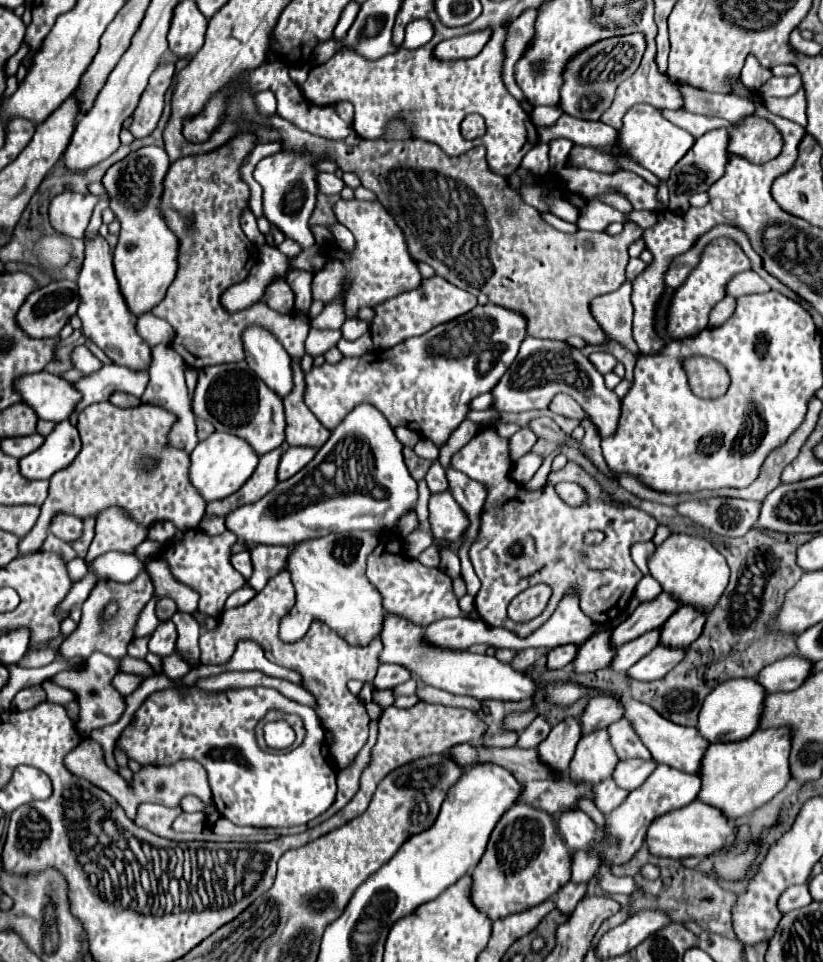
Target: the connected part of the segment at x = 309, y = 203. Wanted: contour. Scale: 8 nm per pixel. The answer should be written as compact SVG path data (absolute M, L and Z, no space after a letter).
M277 152L273 156L263 158L255 166L255 180L263 186L263 214L265 218L279 228L287 238L301 244L303 250L311 248L315 244L315 238L309 230L309 216L315 208L315 196L317 196L317 184L313 168L313 162L319 160L319 156L311 156L307 152Z

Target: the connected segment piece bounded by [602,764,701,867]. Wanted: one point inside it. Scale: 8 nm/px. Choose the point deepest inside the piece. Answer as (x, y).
(667, 788)

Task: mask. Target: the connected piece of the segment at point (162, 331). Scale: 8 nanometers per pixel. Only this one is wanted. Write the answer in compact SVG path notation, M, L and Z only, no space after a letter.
M143 314L137 318L137 334L143 340L147 340L147 344L151 348L161 344L161 342L173 340L173 328L165 320L159 320L153 314Z

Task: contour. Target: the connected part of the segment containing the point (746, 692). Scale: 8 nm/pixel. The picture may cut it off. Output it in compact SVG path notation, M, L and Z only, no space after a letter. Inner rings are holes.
M753 678L727 680L723 684L719 684L705 698L703 708L699 712L699 720L697 720L697 730L709 742L739 742L739 740L745 740L757 730L761 710L763 710L763 700L765 700L765 692L763 692L763 688L757 680L753 680Z

